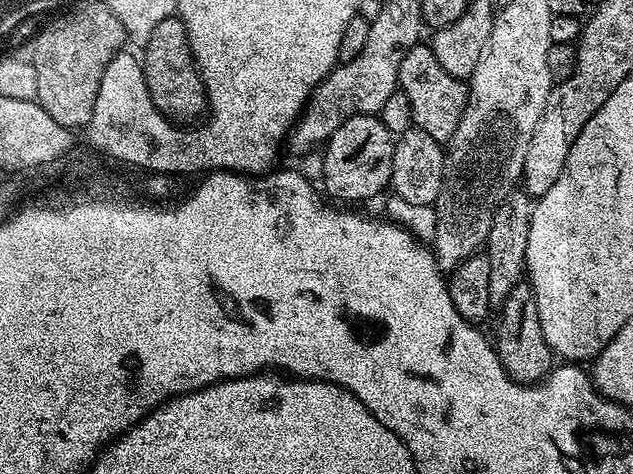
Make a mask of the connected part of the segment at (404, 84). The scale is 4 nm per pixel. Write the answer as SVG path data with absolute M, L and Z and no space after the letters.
M420 44L405 52L405 60L401 60L399 69L398 89L409 96L413 126L429 133L437 142L450 142L453 132L457 132L457 124L461 124L469 86L464 79L449 76L449 72L445 72L445 68L437 64L437 56L433 56L430 45Z

